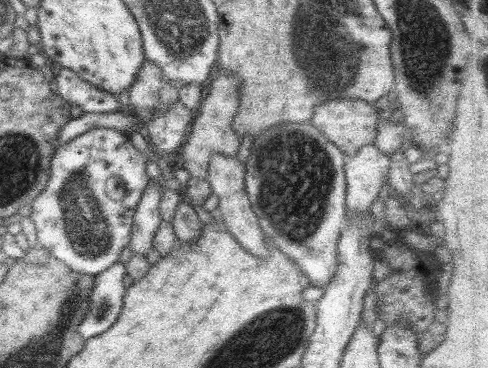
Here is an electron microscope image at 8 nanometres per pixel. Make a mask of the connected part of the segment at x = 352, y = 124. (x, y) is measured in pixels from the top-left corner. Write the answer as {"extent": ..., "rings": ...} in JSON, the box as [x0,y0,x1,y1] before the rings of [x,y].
{"extent":[310,99,379,157],"rings":[[[328,99],[317,103],[313,111],[314,117],[310,123],[339,147],[346,157],[354,155],[363,145],[374,143],[379,115],[372,104],[360,99]]]}

